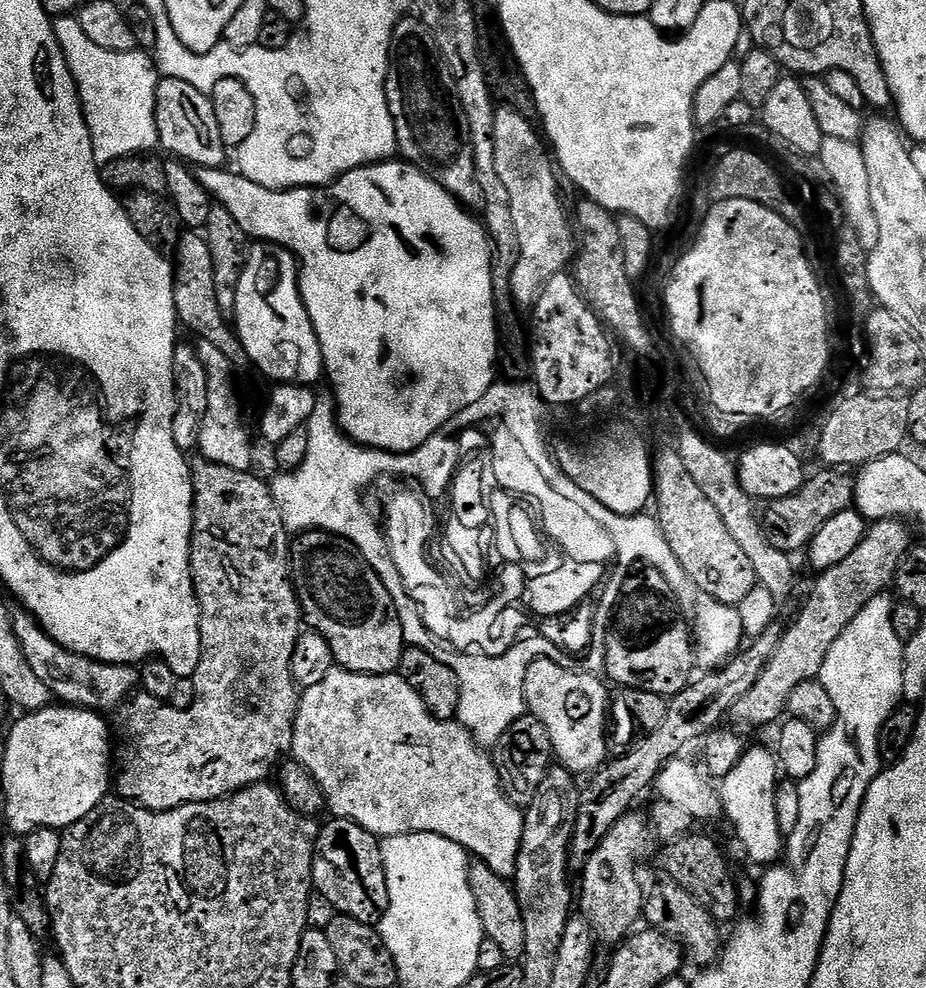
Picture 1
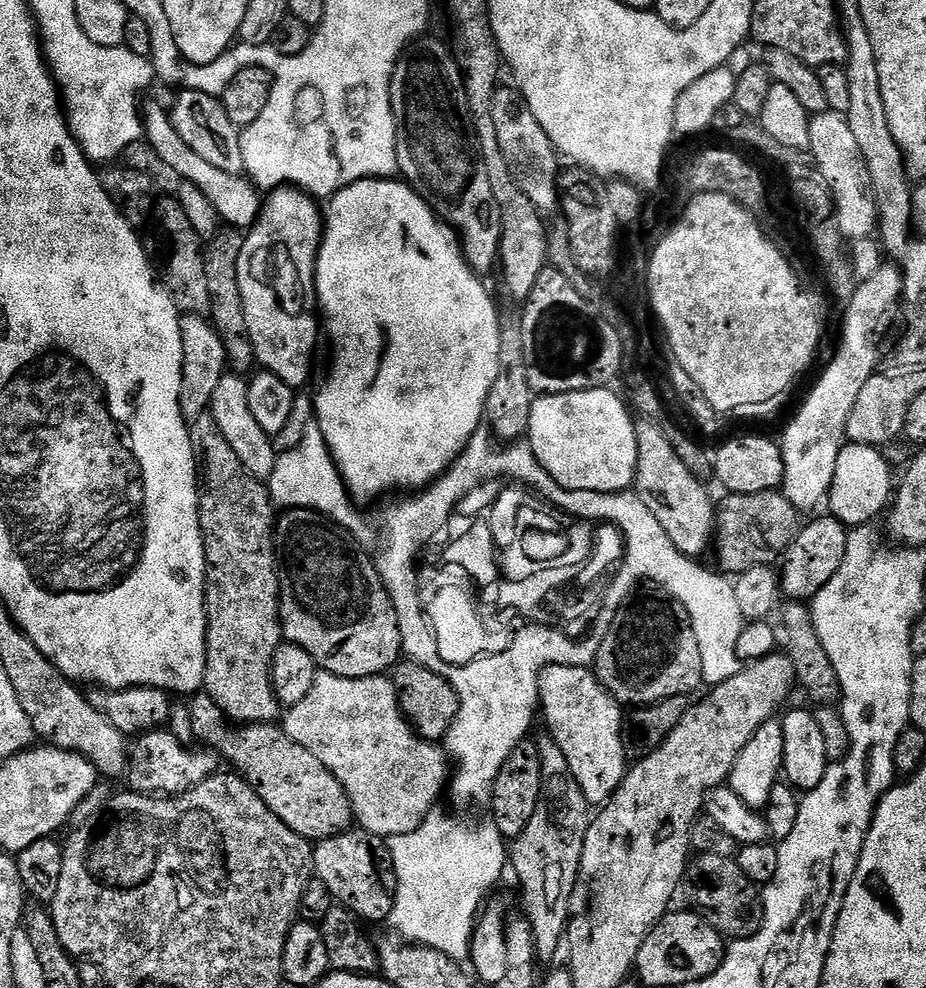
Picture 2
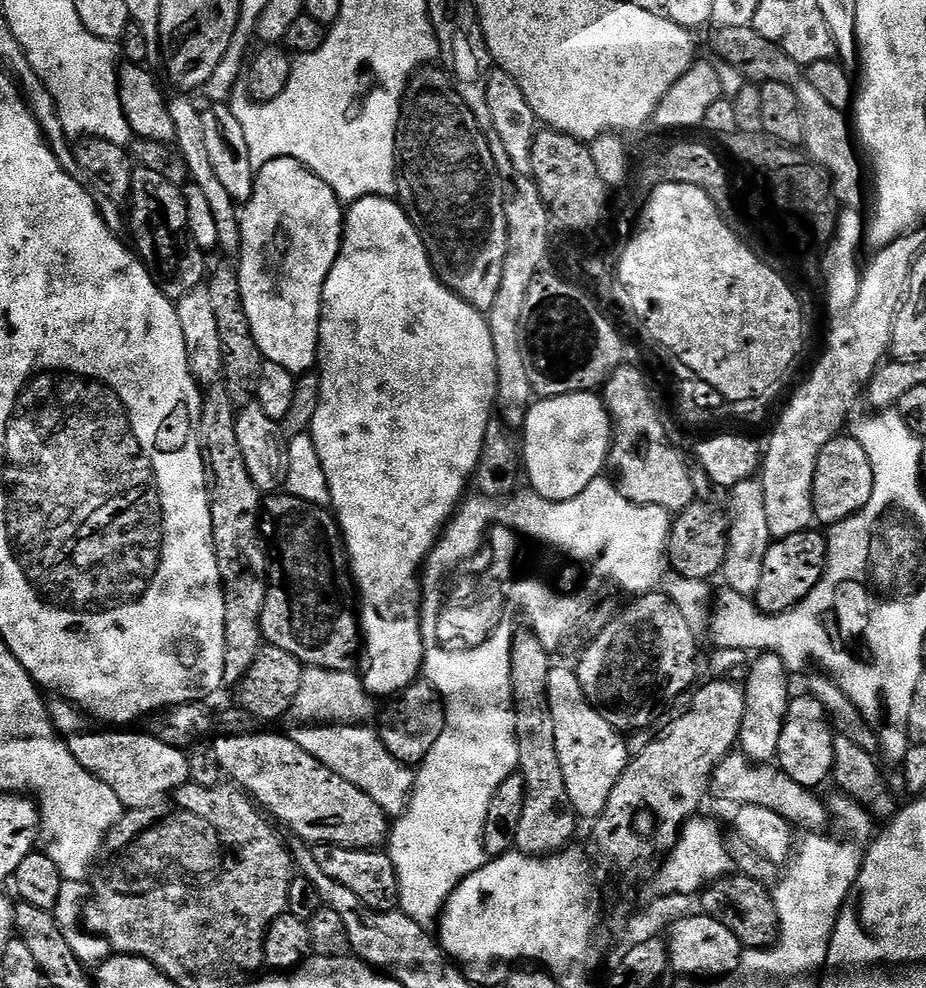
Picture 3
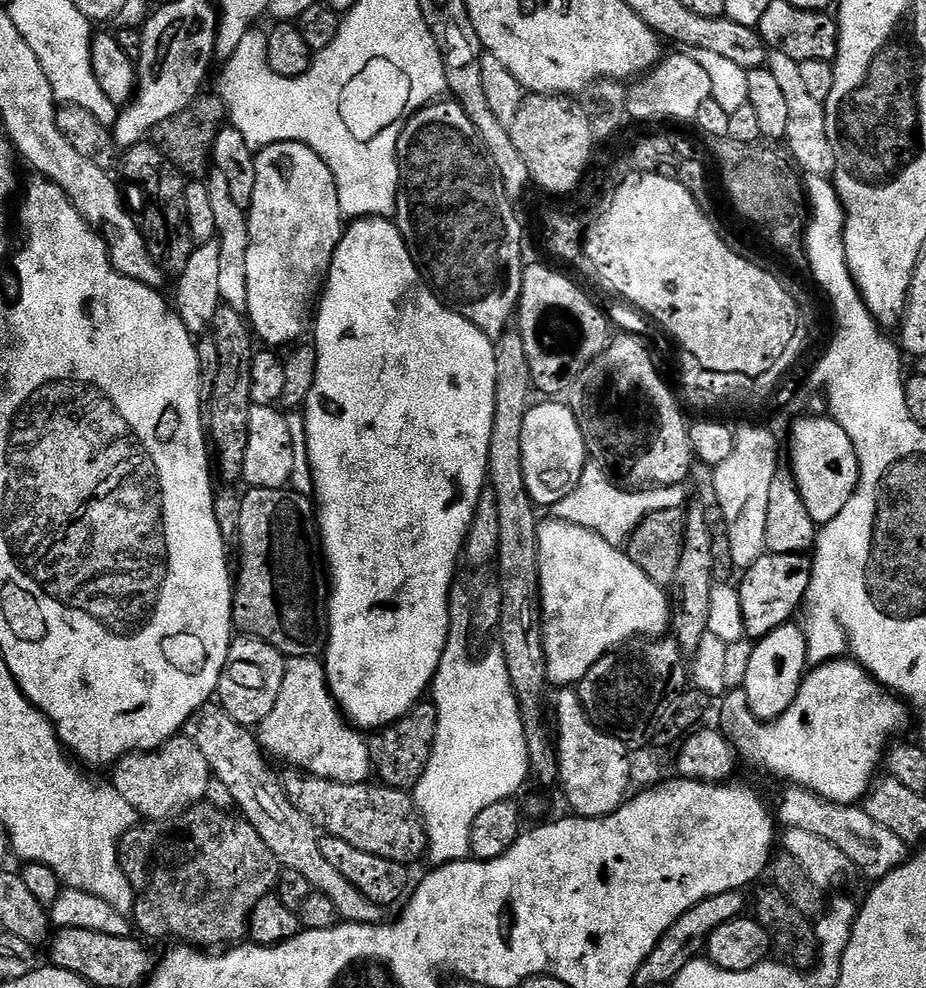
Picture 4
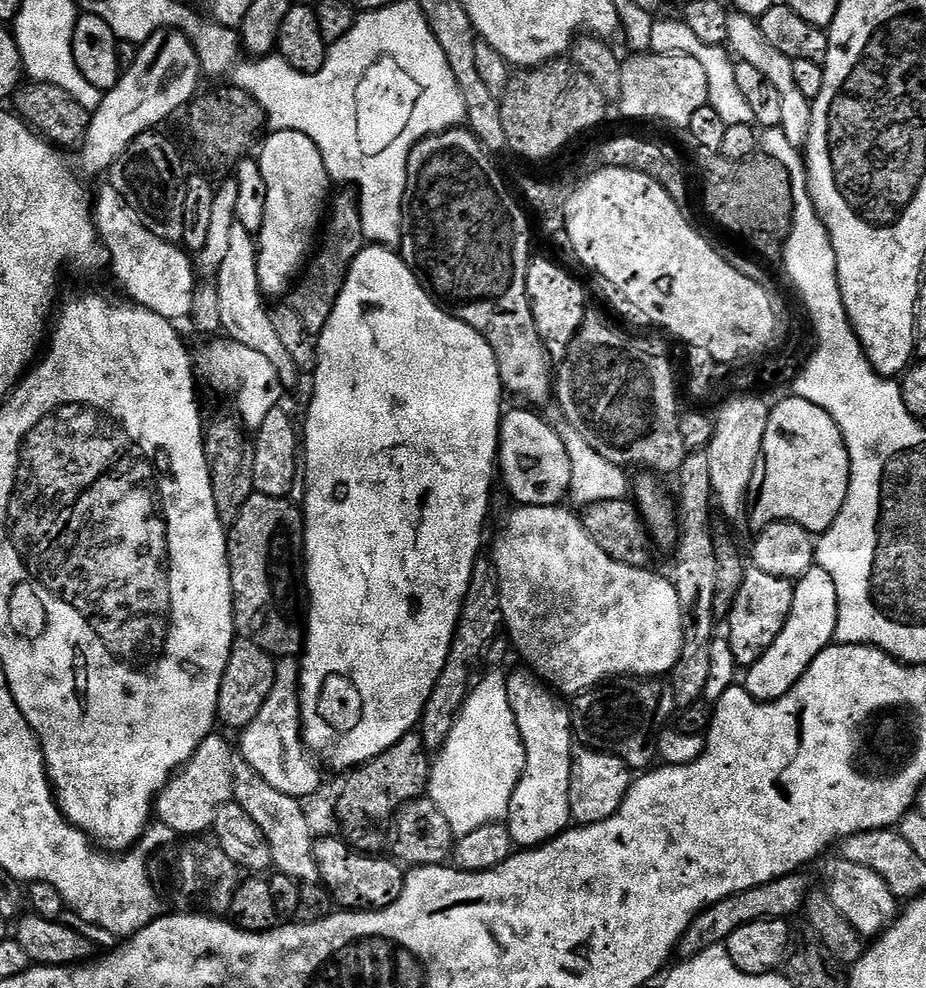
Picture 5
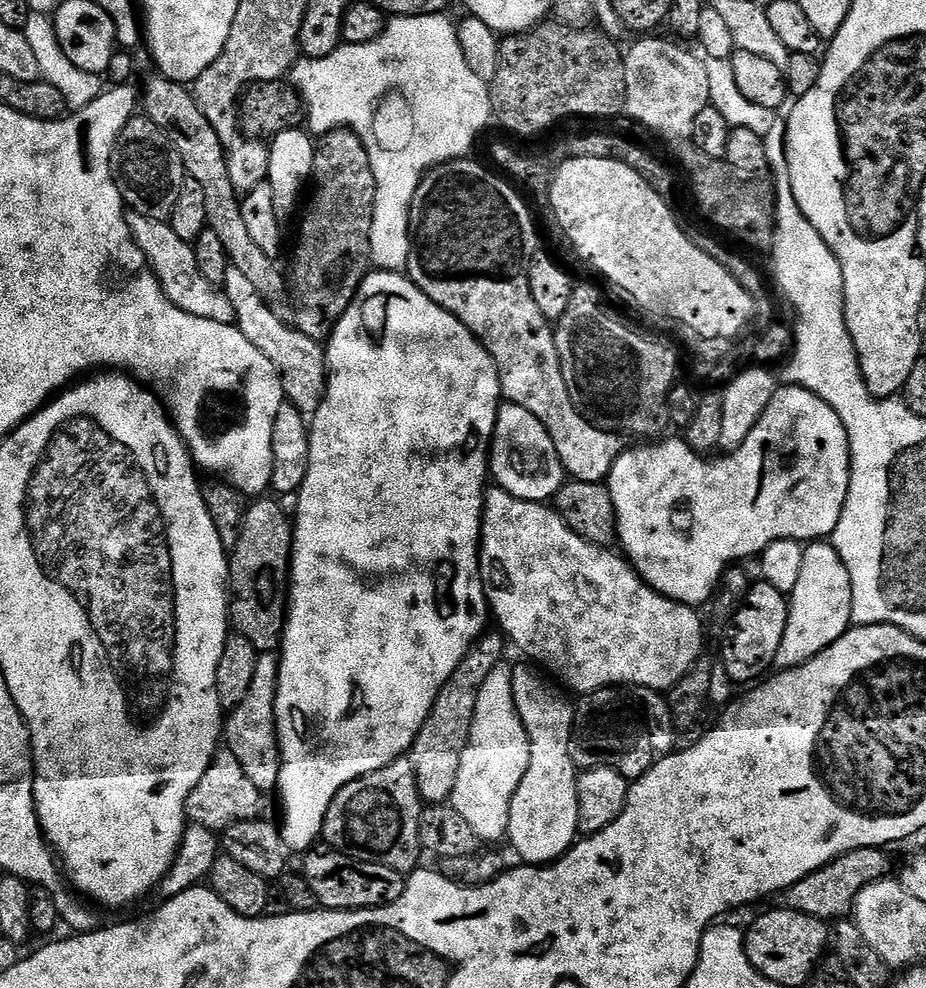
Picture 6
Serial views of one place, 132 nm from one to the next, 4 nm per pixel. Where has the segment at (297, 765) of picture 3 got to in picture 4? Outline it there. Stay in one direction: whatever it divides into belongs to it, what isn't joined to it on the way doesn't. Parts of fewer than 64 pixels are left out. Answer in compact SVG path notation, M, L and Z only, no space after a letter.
M299 770L288 772L282 780L284 791L295 808L301 810L321 833L340 838L366 854L405 866L425 859L428 831L416 810L415 799L405 789L372 785L372 782L336 783Z

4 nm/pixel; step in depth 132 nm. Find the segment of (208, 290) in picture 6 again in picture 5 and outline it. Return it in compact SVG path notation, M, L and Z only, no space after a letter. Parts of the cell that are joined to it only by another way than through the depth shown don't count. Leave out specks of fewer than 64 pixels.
M111 182L105 183L100 193L95 193L94 219L110 268L112 264L113 274L128 291L127 299L173 322L180 322L183 316L184 319L191 317L192 296L198 283L193 257L180 244L170 244L146 230L138 214L130 210Z

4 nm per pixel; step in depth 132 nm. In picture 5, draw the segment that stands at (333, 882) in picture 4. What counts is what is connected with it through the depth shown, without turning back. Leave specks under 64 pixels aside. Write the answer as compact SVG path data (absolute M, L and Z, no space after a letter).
M240 762L233 767L234 786L232 794L234 800L239 803L246 813L254 818L271 848L273 865L279 873L299 883L317 883L320 880L320 871L314 860L313 842L314 831L308 822L308 816L299 799L290 794L282 794L282 790L276 790L258 774L249 764Z

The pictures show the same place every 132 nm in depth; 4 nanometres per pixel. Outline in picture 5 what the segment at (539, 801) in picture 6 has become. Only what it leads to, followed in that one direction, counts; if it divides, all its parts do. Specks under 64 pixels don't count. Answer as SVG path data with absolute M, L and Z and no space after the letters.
M519 667L507 673L506 698L510 698L510 710L514 710L514 718L524 743L524 773L520 775L518 786L510 798L506 823L513 845L531 850L568 831L573 823L570 774L574 733L569 705L563 704L560 701L563 699L531 668Z

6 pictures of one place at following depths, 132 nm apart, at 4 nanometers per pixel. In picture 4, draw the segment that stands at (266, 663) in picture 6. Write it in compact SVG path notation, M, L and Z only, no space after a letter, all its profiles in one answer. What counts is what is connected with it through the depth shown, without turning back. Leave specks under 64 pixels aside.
M293 656L282 674L282 691L274 710L258 725L261 749L269 757L285 760L293 769L336 783L362 784L373 775L372 749L365 733L344 719L328 689L328 675L315 656Z

